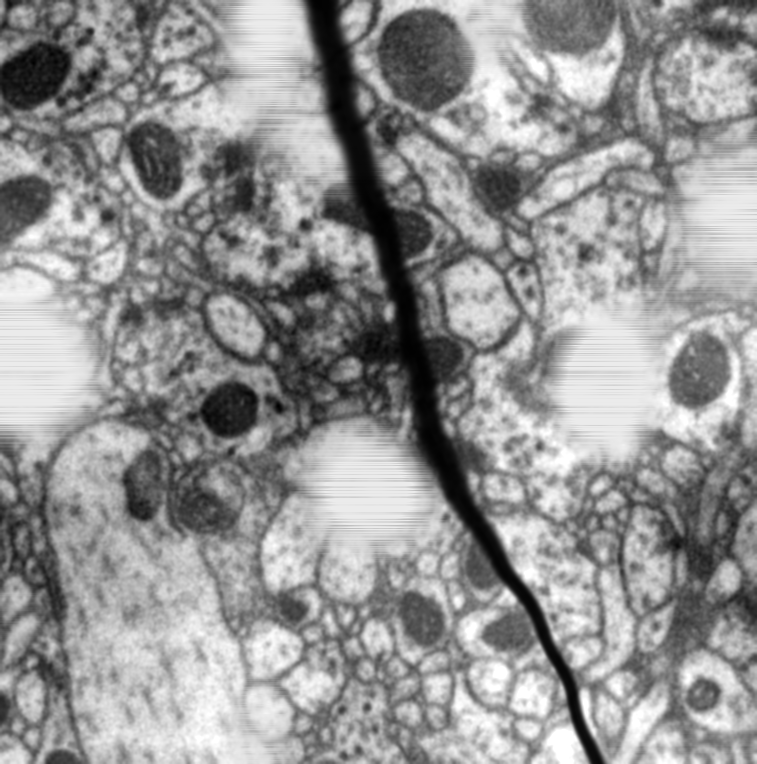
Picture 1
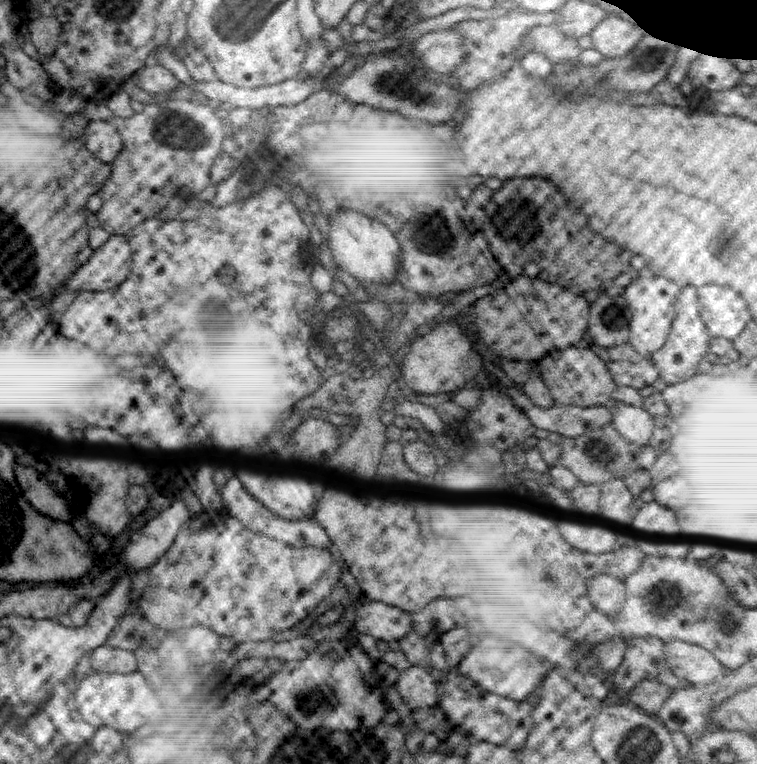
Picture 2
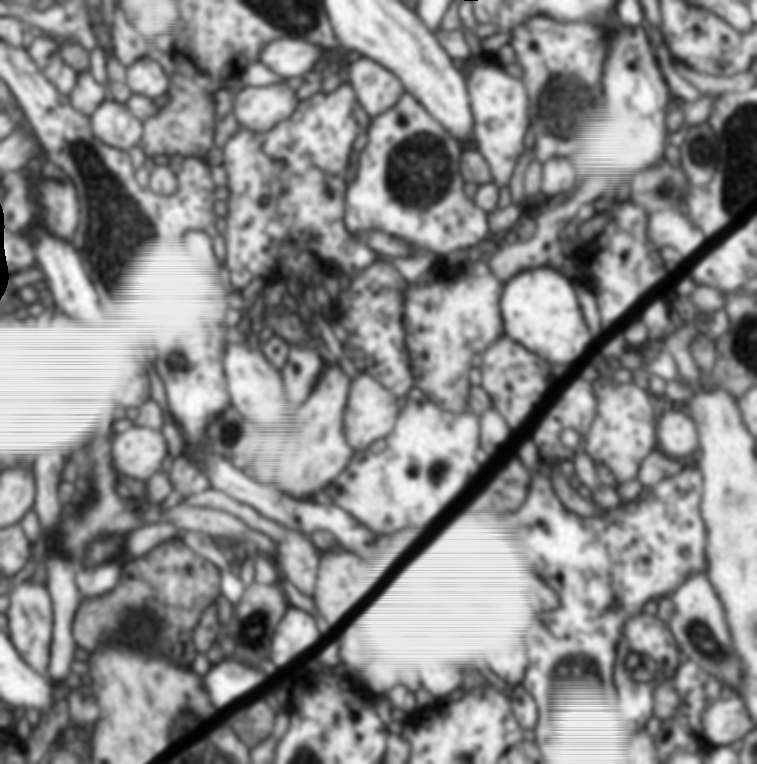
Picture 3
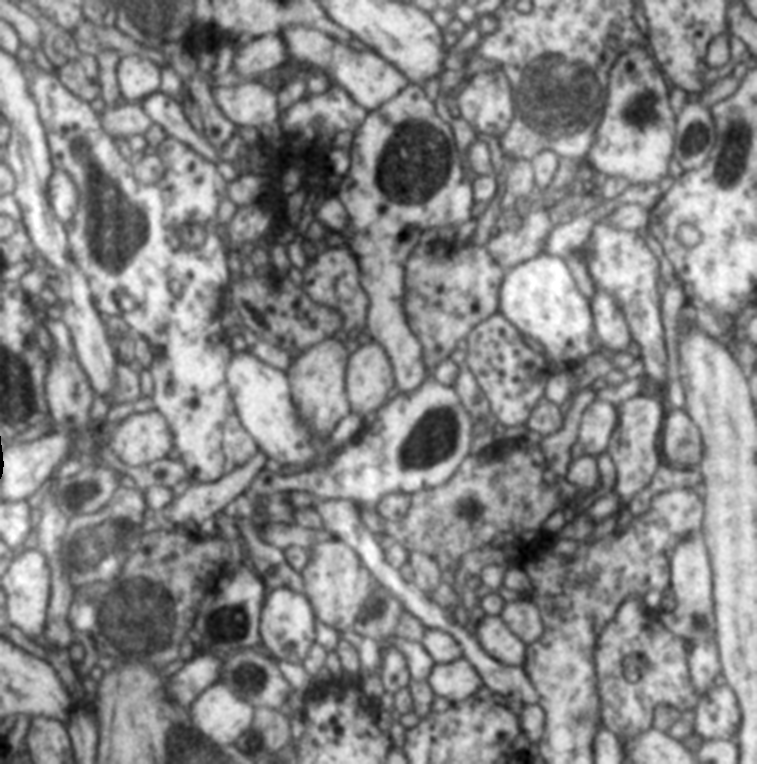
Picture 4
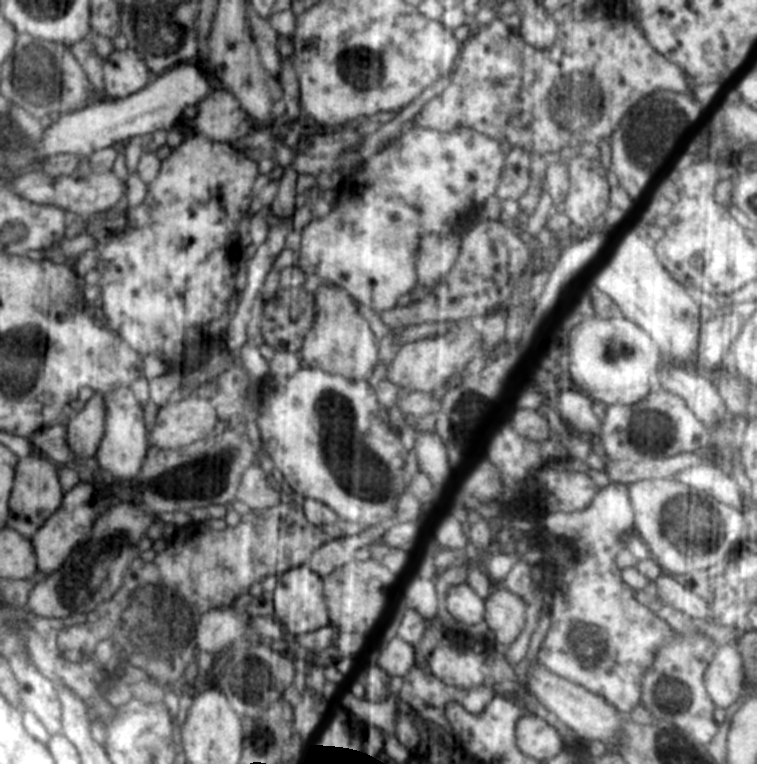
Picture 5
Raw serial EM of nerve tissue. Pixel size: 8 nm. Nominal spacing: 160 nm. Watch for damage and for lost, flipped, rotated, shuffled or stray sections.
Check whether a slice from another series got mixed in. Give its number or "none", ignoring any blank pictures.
none

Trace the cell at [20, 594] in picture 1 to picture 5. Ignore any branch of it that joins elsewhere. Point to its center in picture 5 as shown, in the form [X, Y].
[35, 492]

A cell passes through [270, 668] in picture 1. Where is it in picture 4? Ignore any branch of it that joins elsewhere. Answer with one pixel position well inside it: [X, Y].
[287, 625]

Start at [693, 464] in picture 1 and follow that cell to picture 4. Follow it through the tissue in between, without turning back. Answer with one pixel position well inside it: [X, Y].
[680, 442]

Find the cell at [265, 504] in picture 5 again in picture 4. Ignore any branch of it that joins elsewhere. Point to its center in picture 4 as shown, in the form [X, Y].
[237, 446]

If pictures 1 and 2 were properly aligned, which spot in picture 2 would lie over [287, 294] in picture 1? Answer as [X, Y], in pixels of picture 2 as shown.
[313, 270]

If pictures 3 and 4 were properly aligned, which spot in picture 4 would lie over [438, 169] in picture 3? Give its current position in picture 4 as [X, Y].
[431, 161]

